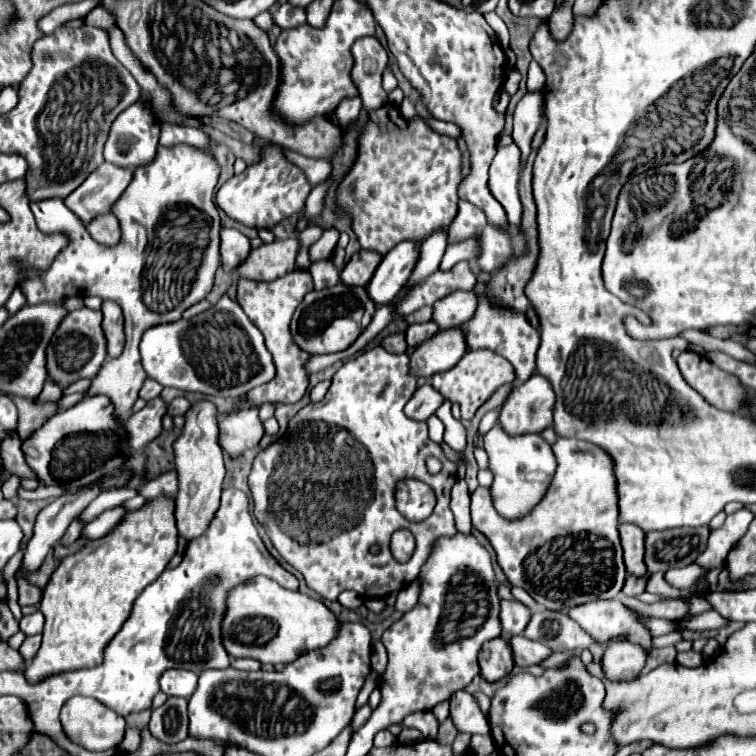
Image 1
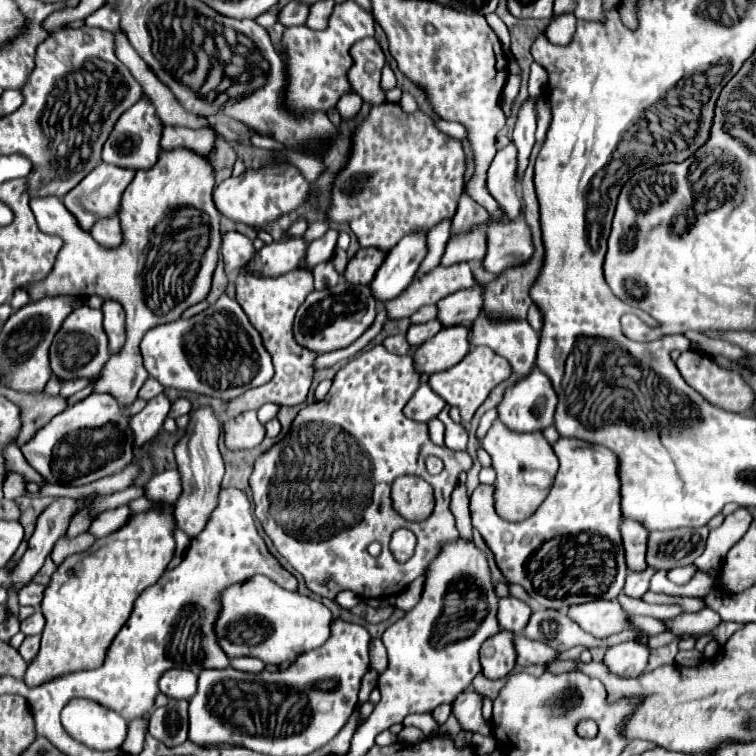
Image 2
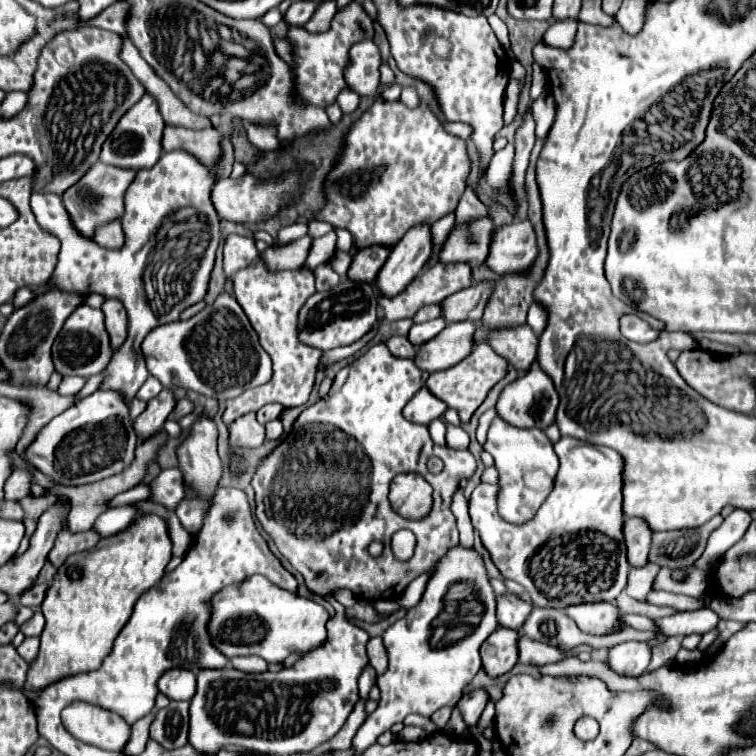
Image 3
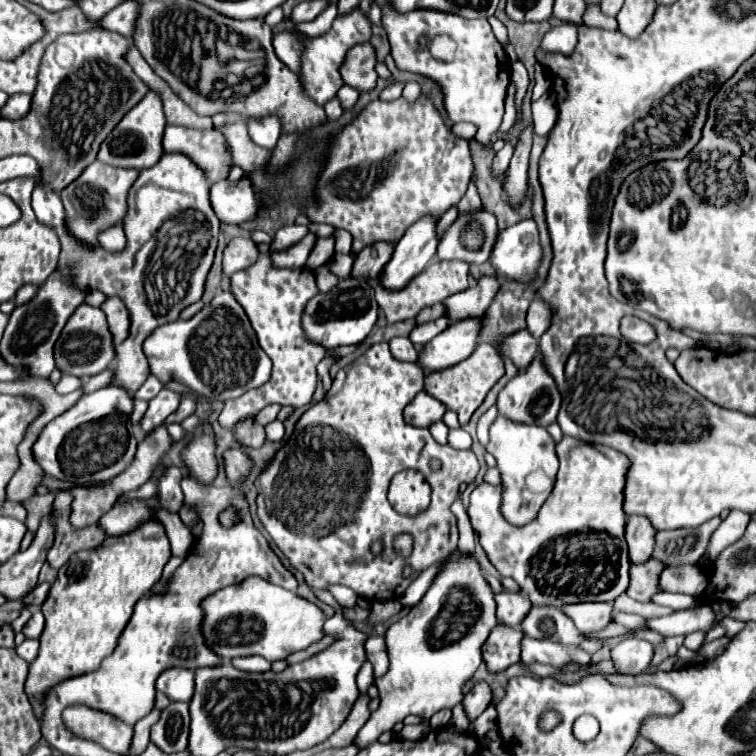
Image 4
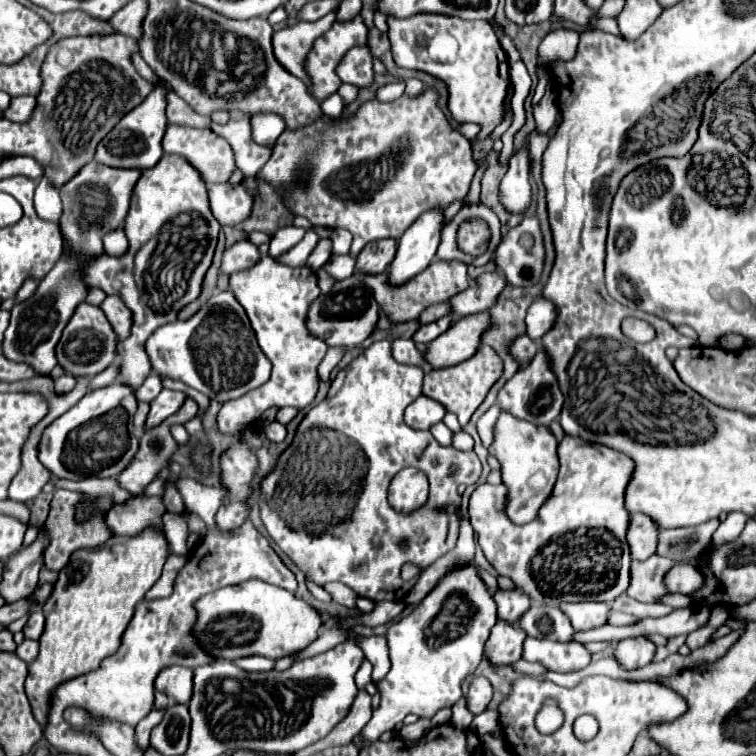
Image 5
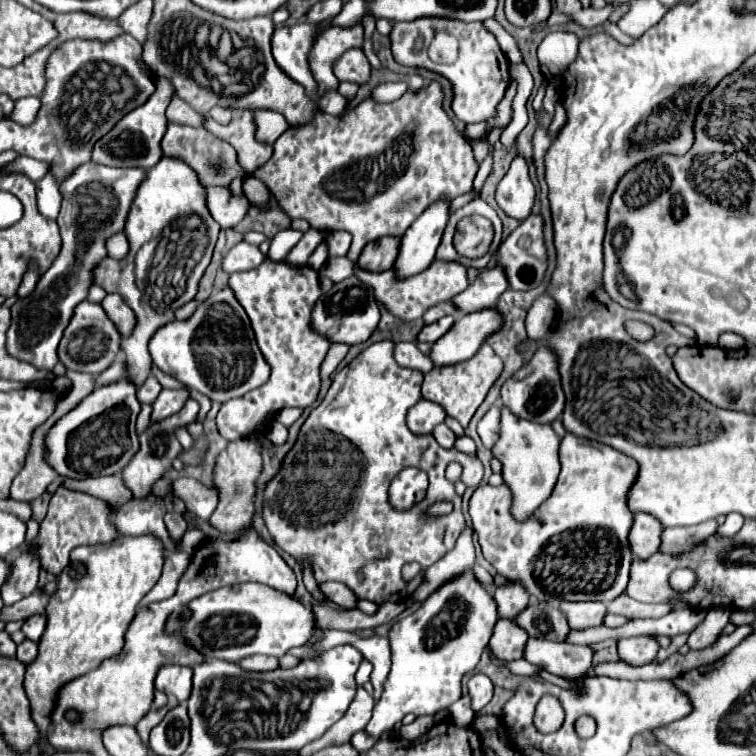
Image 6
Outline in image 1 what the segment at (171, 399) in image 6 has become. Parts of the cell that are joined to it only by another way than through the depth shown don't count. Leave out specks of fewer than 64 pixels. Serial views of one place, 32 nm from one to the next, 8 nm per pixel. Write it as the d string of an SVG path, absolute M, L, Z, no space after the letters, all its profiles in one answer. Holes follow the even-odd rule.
M158 396L150 400L140 412L132 414L126 420L126 428L130 434L130 446L134 450L142 450L148 442L152 442L162 430L162 416L166 414L168 404Z

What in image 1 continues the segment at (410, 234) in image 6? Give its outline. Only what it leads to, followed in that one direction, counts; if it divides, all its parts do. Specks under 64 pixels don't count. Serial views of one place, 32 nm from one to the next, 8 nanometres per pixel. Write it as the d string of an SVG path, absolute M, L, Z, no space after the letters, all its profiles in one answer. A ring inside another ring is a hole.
M406 240L396 244L396 248L384 256L378 270L374 272L374 278L366 286L370 298L376 304L388 304L400 294L420 260L420 250L422 244L412 244L412 240Z

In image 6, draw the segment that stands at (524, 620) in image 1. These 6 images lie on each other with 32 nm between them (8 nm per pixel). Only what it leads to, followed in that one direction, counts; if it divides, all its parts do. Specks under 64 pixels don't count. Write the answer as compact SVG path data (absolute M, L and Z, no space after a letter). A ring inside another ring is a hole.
M508 580L506 584L496 586L494 600L498 604L498 616L514 620L516 614L528 606L530 596L528 596L524 584L520 584L516 580Z

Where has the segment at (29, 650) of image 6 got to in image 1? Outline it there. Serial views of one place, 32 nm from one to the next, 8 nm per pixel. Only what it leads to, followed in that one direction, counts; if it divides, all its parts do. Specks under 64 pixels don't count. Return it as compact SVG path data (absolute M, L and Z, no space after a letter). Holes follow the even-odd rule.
M38 634L38 636L28 636L24 642L22 642L22 646L20 646L20 654L22 654L22 658L26 660L26 662L30 662L34 656L36 656L36 652L38 652L38 648L40 648L40 642L42 642L42 636Z

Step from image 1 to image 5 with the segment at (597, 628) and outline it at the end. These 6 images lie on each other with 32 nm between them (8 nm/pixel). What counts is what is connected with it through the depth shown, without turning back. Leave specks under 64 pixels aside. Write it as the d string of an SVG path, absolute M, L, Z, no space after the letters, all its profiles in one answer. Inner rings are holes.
M562 602L560 610L570 618L576 630L590 630L606 624L606 616L610 612L608 604L602 602Z

